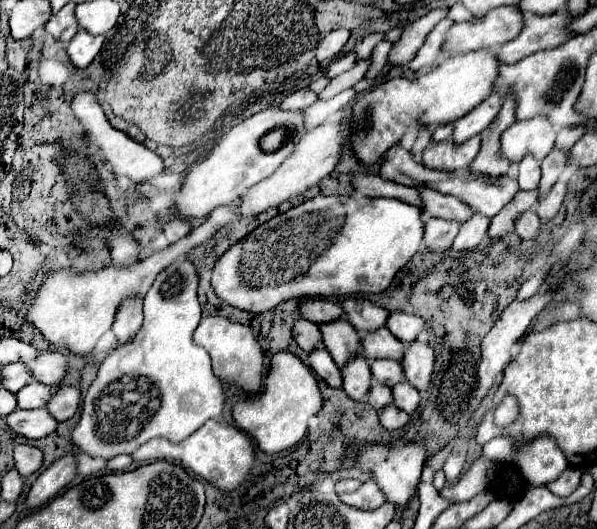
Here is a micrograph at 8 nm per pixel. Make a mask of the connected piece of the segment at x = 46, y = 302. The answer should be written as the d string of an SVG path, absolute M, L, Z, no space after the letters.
M235 204L215 208L211 218L207 218L199 228L195 228L189 238L185 238L179 244L173 244L173 246L169 246L141 262L135 262L129 268L111 268L109 266L99 272L81 272L81 274L73 274L67 270L49 272L45 276L45 282L39 288L39 292L35 296L31 296L31 300L29 300L27 322L33 324L37 330L41 330L43 336L51 344L67 344L67 348L79 356L89 354L95 348L97 340L111 328L121 302L127 298L137 298L137 296L143 298L147 294L147 290L151 288L155 276L163 268L173 264L175 260L179 260L193 246L211 238L215 230L219 230L221 226L229 224L235 218L235 216L231 216L231 208L235 208Z

